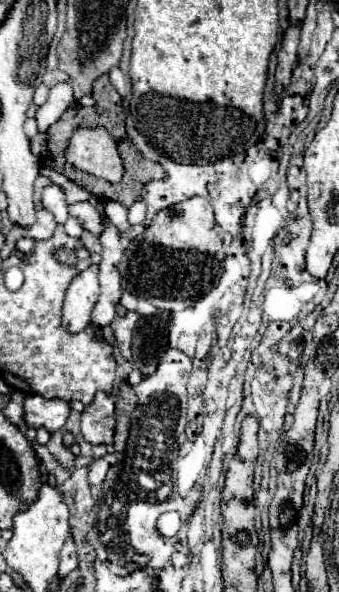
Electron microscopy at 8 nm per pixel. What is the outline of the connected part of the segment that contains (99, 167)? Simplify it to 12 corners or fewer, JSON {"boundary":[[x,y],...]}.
{"boundary":[[77,127],[67,163],[117,183],[123,161],[105,127]]}

